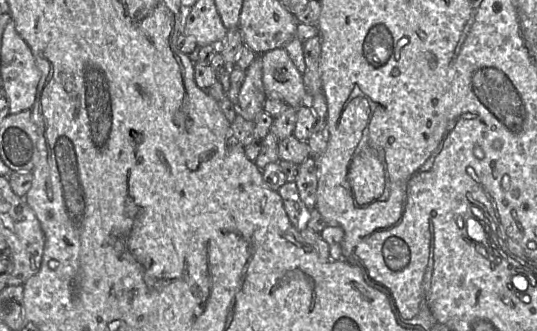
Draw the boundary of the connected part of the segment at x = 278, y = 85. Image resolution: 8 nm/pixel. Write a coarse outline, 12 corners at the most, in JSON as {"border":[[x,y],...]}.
{"border":[[284,47],[260,55],[266,98],[308,105]]}

